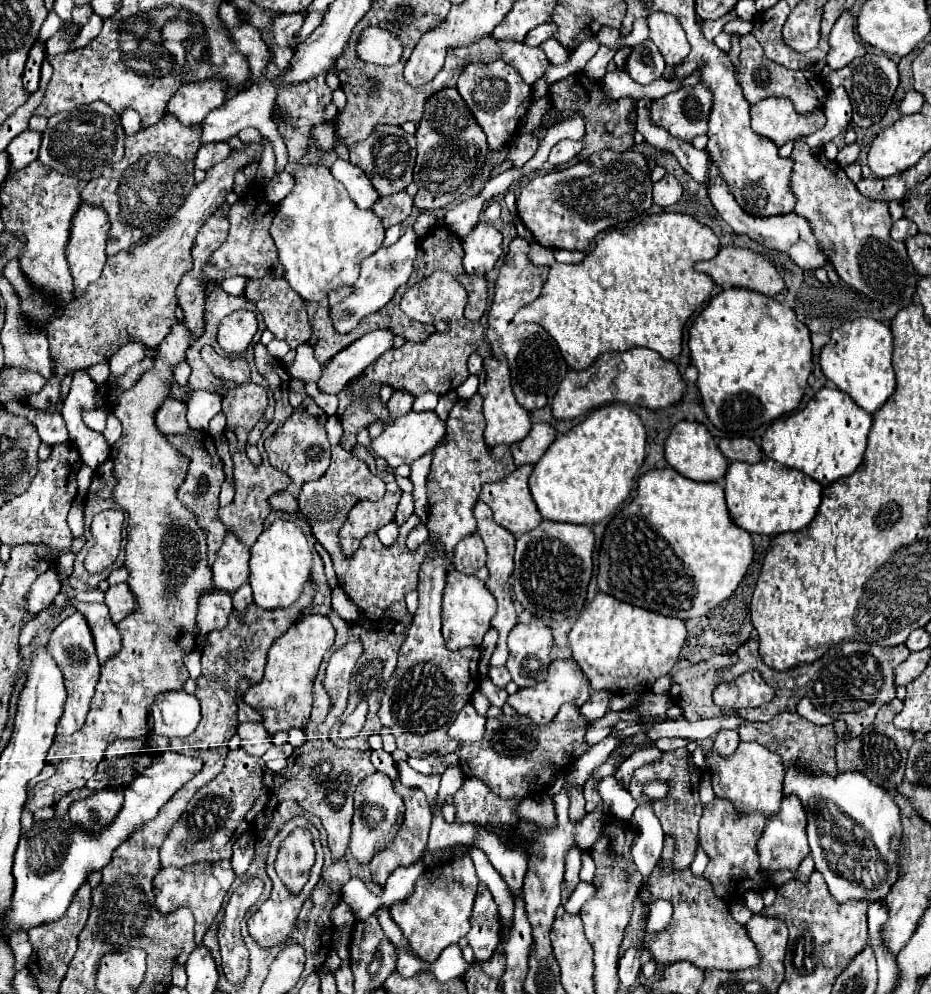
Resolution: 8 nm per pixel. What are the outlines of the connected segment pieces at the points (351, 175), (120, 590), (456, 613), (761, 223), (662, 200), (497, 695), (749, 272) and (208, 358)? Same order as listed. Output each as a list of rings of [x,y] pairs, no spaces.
[[[337,158],[335,164],[333,164],[329,170],[331,170],[331,174],[345,186],[345,190],[347,190],[349,196],[351,196],[351,200],[353,200],[359,208],[367,210],[367,208],[371,208],[371,206],[375,204],[375,200],[379,198],[379,194],[373,190],[373,184],[371,184],[369,178],[365,176],[365,172],[361,172],[361,168],[353,166],[351,162]]]
[[[115,584],[105,592],[105,604],[109,608],[109,616],[111,620],[117,624],[119,620],[123,620],[125,616],[129,616],[133,610],[139,608],[137,598],[133,596],[133,592],[129,590],[127,584]]]
[[[451,568],[447,576],[447,588],[443,592],[443,612],[441,612],[445,646],[449,650],[461,650],[467,646],[479,648],[485,632],[489,630],[489,620],[493,618],[495,610],[497,610],[495,598],[485,588],[485,582]]]
[[[711,164],[711,184],[709,184],[709,198],[713,202],[713,206],[717,208],[719,216],[733,228],[735,234],[745,234],[749,236],[751,240],[759,242],[761,246],[765,248],[771,248],[771,250],[779,250],[779,252],[785,252],[799,268],[805,268],[805,270],[815,270],[819,266],[825,266],[827,260],[825,256],[821,254],[819,246],[817,246],[817,240],[809,228],[809,222],[801,216],[795,216],[795,214],[785,214],[785,216],[767,216],[767,218],[761,218],[761,216],[751,216],[747,212],[741,210],[741,206],[735,202],[735,198],[729,194],[729,188],[727,184],[721,180],[717,168]]]
[[[665,174],[659,182],[653,184],[653,202],[659,206],[671,206],[681,198],[681,184],[673,174]]]
[[[485,678],[485,680],[481,680],[481,692],[489,698],[489,702],[493,704],[493,706],[503,706],[505,704],[505,700],[507,700],[507,692],[503,690],[503,688],[497,688],[489,678]]]
[[[725,246],[719,250],[719,254],[707,262],[697,262],[695,264],[697,272],[705,272],[709,274],[715,284],[723,286],[723,288],[733,288],[733,286],[741,286],[741,288],[749,288],[749,290],[755,290],[755,292],[761,292],[765,296],[775,296],[779,294],[785,284],[783,284],[783,278],[779,276],[779,272],[775,270],[775,266],[763,258],[761,254],[757,252],[751,252],[747,248],[737,248],[737,246]]]
[[[206,345],[201,350],[201,358],[223,380],[233,380],[237,384],[243,384],[249,380],[249,374],[251,374],[249,364],[241,357],[232,359],[219,356],[219,354],[215,354],[211,346]]]

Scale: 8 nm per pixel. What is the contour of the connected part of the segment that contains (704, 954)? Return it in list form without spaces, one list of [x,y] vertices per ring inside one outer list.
[[[657,864],[653,876],[647,880],[647,890],[651,894],[647,906],[661,898],[673,902],[673,916],[669,926],[653,936],[643,938],[643,948],[649,950],[655,962],[673,964],[687,960],[701,970],[741,970],[759,964],[755,944],[747,936],[745,928],[733,920],[725,902],[713,894],[711,884],[693,876],[691,868],[673,872],[673,868],[661,868],[661,864]]]

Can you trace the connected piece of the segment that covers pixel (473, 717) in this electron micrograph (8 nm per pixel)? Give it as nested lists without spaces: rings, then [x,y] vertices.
[[[465,704],[455,722],[449,728],[449,736],[457,742],[475,742],[485,734],[485,718],[473,708],[473,704]]]

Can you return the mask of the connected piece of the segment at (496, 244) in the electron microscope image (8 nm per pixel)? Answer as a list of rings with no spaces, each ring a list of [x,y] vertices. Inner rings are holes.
[[[483,220],[461,240],[463,244],[463,266],[465,270],[487,272],[487,266],[495,266],[501,258],[501,232],[487,226]]]

